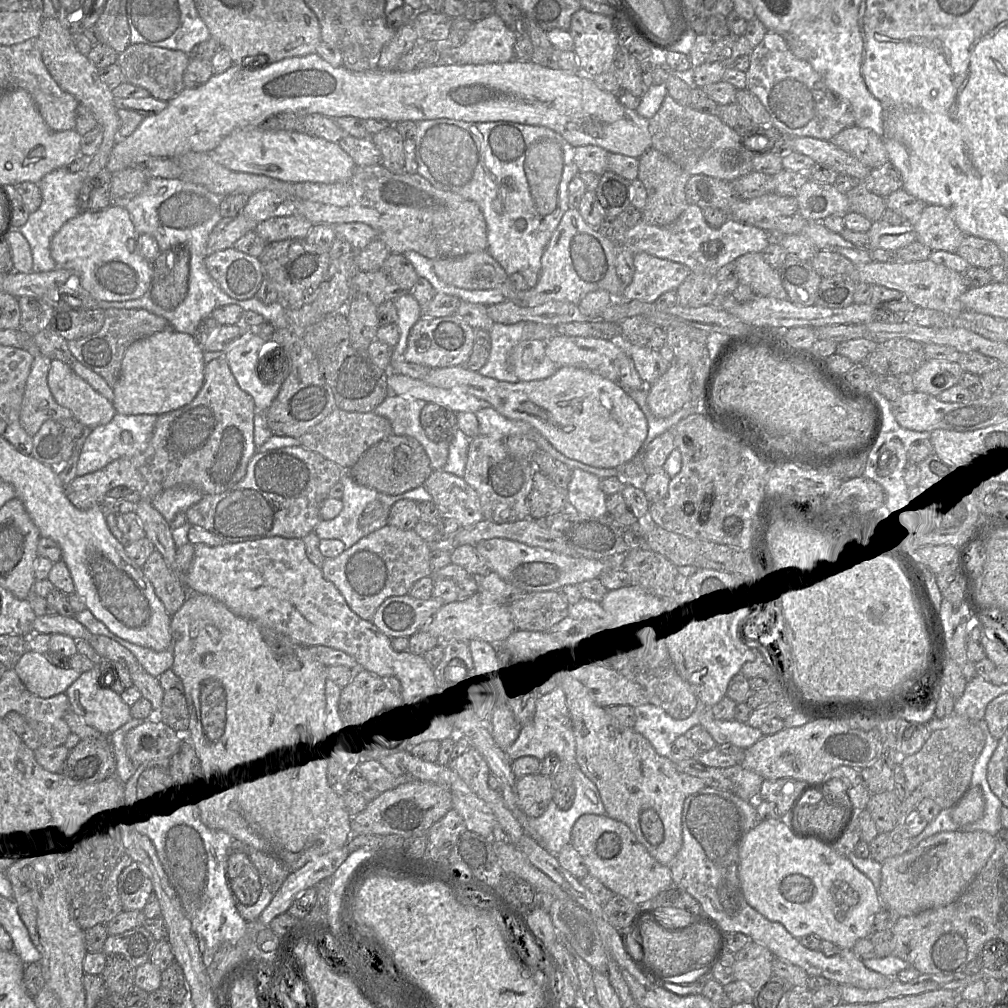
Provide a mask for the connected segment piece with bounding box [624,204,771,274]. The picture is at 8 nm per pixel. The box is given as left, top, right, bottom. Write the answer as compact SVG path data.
M689 204L673 223L666 226L652 225L640 220L628 228L624 247L633 254L644 252L684 264L691 272L697 274L716 274L722 266L742 255L761 253L770 243L768 232L731 217L721 227L712 228L704 219L703 209L695 204Z

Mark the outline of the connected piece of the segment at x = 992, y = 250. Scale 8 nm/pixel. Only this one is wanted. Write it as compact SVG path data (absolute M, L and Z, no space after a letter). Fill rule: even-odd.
M965 235L956 253L971 266L989 269L1003 263L998 246L991 240L973 235Z

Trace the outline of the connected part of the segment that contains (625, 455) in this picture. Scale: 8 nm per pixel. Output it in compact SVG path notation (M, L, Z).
M452 366L431 368L424 381L434 387L467 392L488 402L501 415L529 423L565 457L595 468L619 470L640 452L647 437L647 419L625 389L618 382L586 369L565 366L545 379L510 383L485 377L466 366Z

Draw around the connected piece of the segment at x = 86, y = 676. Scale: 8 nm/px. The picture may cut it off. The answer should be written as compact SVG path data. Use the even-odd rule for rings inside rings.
M95 664L94 667L82 673L65 691L71 709L90 727L95 728L100 733L110 736L114 731L123 726L132 717L130 715L130 706L127 705L119 696L108 687L99 682L100 667Z

